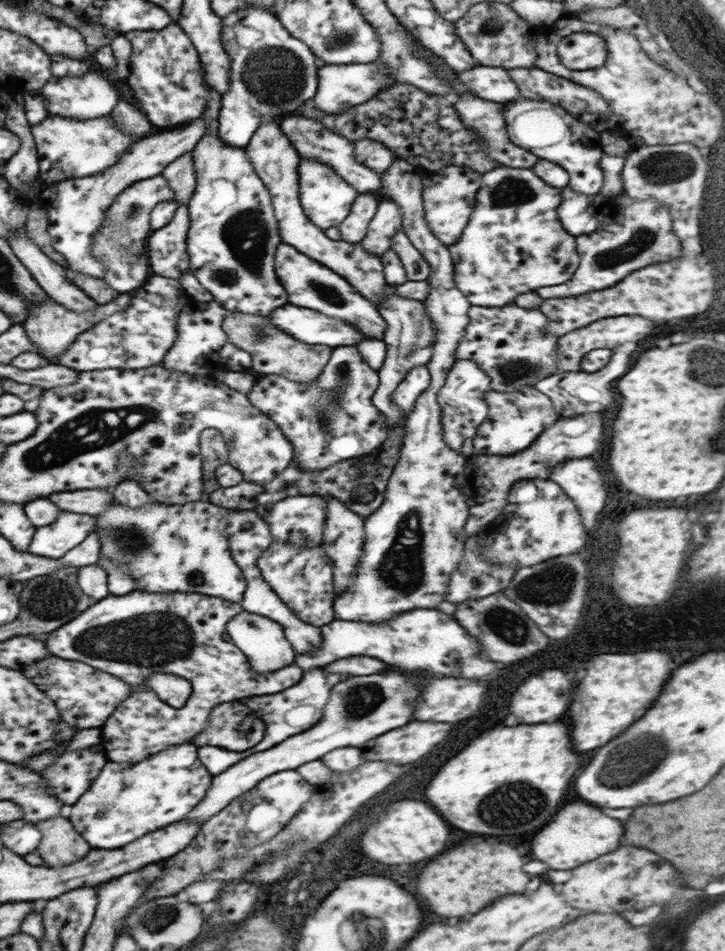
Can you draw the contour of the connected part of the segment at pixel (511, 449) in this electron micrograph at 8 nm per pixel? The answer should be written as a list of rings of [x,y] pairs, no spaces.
[[[535,388],[522,389],[519,392],[500,392],[490,390],[485,399],[488,405],[487,417],[478,426],[473,438],[474,454],[511,455],[528,448],[544,428],[551,427],[559,416],[548,396]]]

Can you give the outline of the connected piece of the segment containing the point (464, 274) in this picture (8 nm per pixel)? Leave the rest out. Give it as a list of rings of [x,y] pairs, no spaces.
[[[496,167],[481,175],[476,203],[461,237],[449,245],[454,262],[457,289],[473,306],[504,307],[515,302],[516,296],[542,286],[556,286],[572,278],[580,264],[580,254],[574,248],[573,237],[560,222],[558,206],[560,190],[546,184],[532,169]]]

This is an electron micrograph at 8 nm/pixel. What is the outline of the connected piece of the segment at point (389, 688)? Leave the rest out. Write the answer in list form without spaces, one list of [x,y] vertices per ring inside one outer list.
[[[384,672],[384,674],[372,674],[372,676],[354,676],[338,686],[332,686],[332,694],[328,700],[328,706],[324,710],[324,720],[320,720],[312,730],[304,730],[304,734],[296,734],[292,738],[286,738],[280,742],[280,746],[274,746],[270,750],[252,754],[238,762],[236,766],[230,766],[224,774],[212,778],[212,786],[208,788],[206,798],[203,798],[183,820],[194,822],[206,822],[210,817],[218,814],[220,810],[228,806],[240,794],[252,790],[260,780],[264,780],[270,774],[282,772],[282,770],[294,770],[306,762],[322,758],[326,752],[342,747],[356,747],[367,744],[368,741],[382,736],[384,732],[394,731],[412,720],[412,706],[421,696],[418,692],[418,682],[428,678],[436,678],[436,674],[402,674],[402,672]]]

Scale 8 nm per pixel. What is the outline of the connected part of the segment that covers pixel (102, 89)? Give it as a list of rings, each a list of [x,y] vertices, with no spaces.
[[[90,69],[82,76],[63,76],[62,78],[53,76],[38,91],[46,99],[46,111],[49,115],[83,120],[109,116],[122,98],[118,85],[110,84],[100,72]]]

